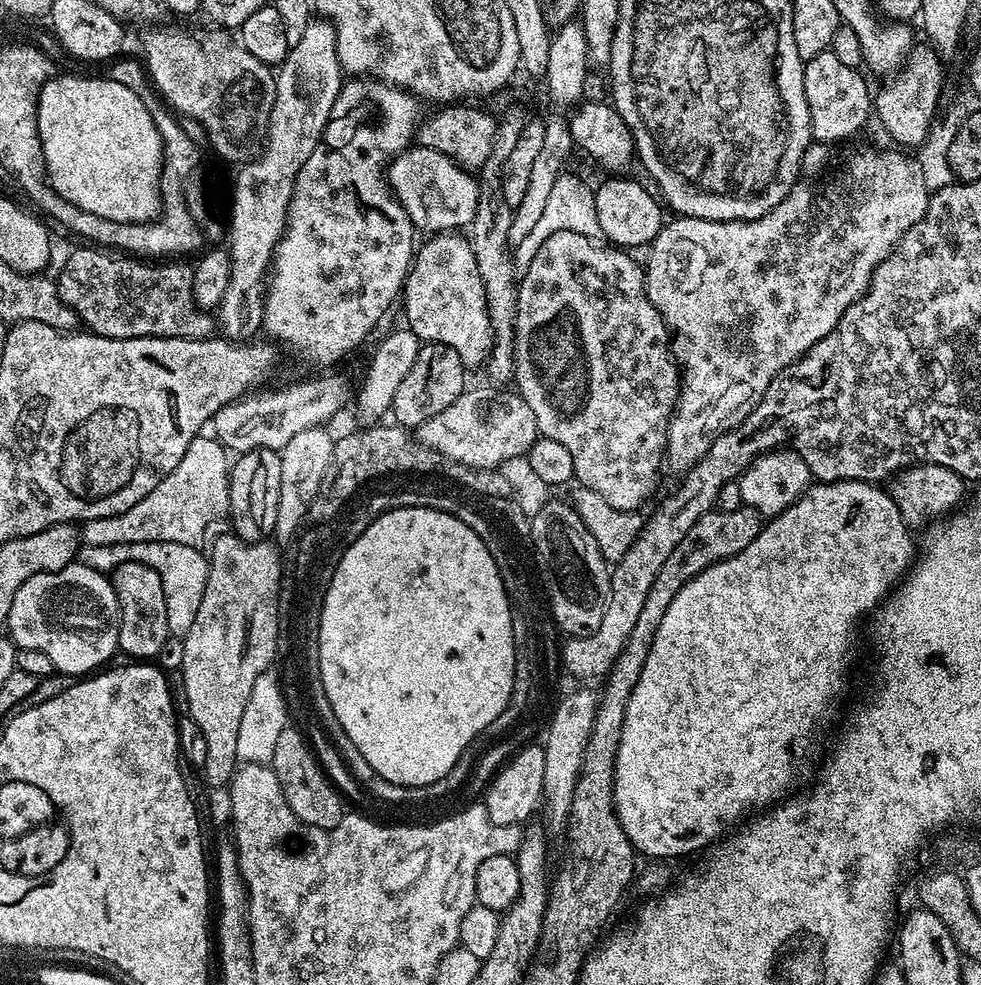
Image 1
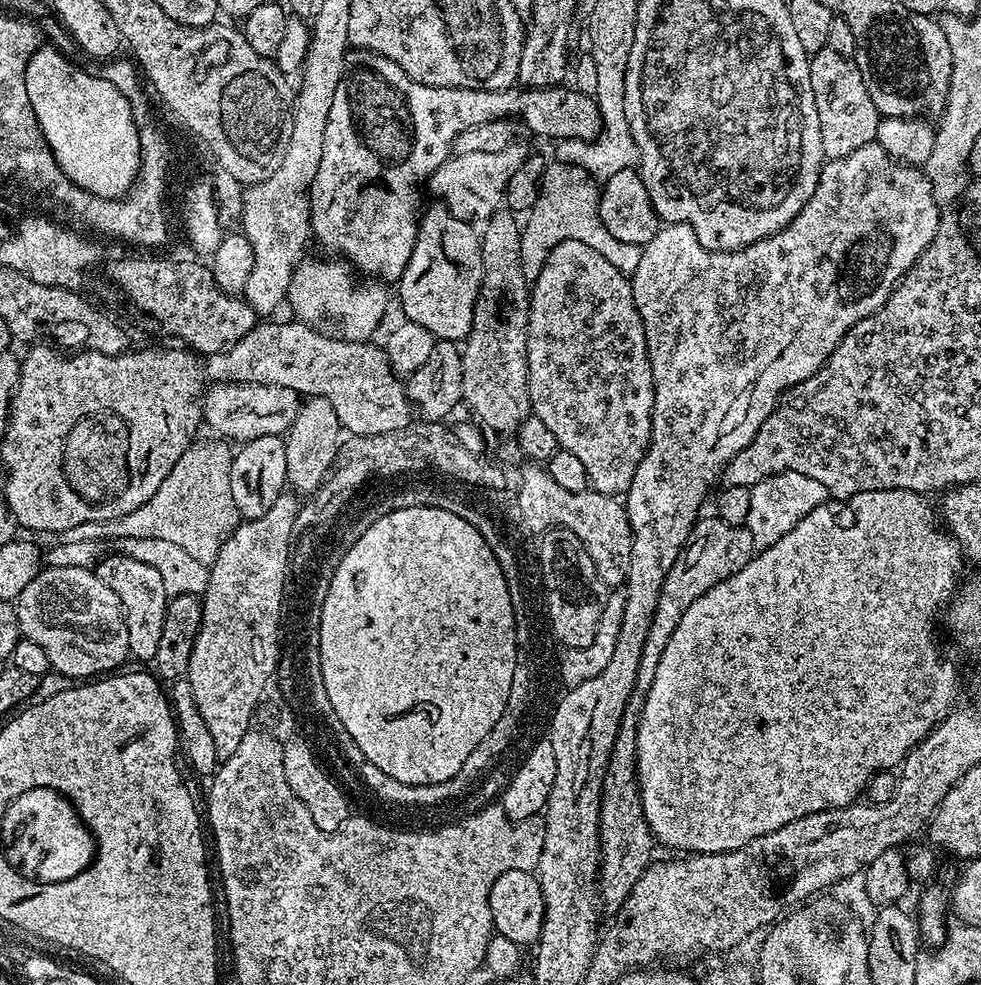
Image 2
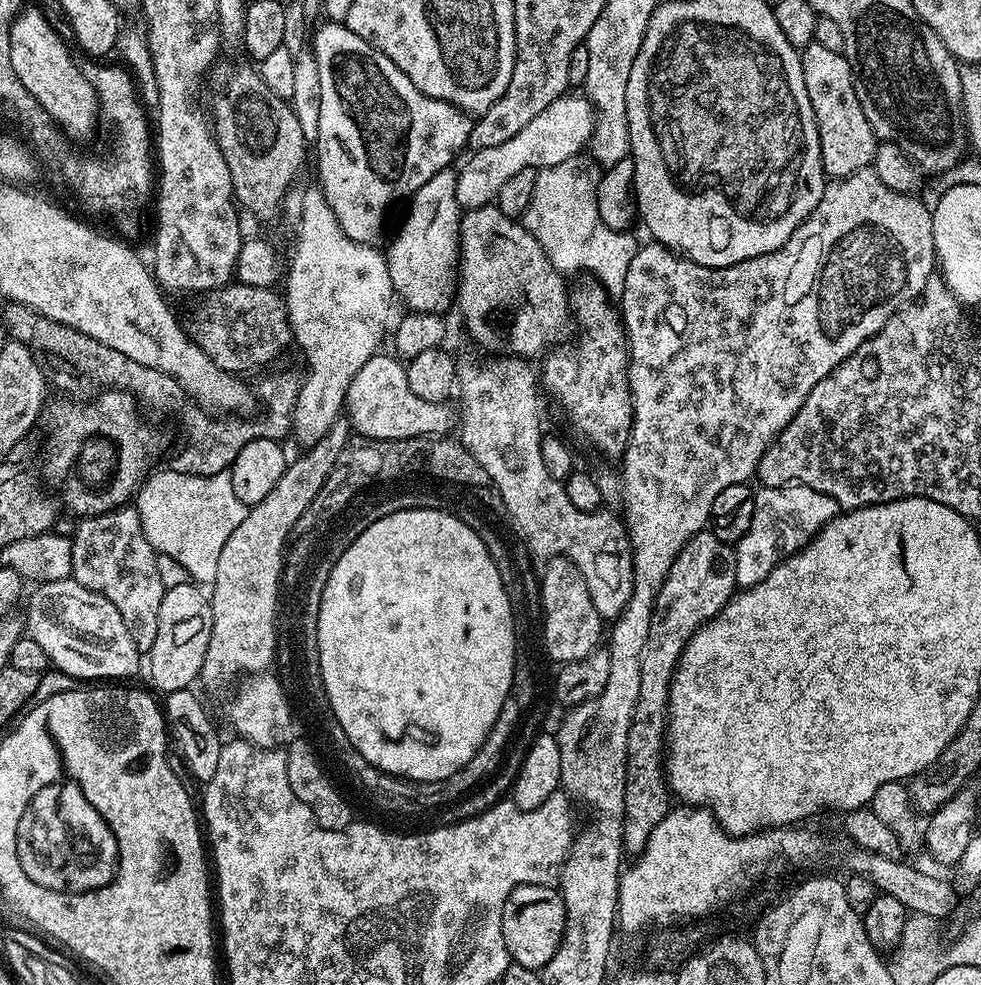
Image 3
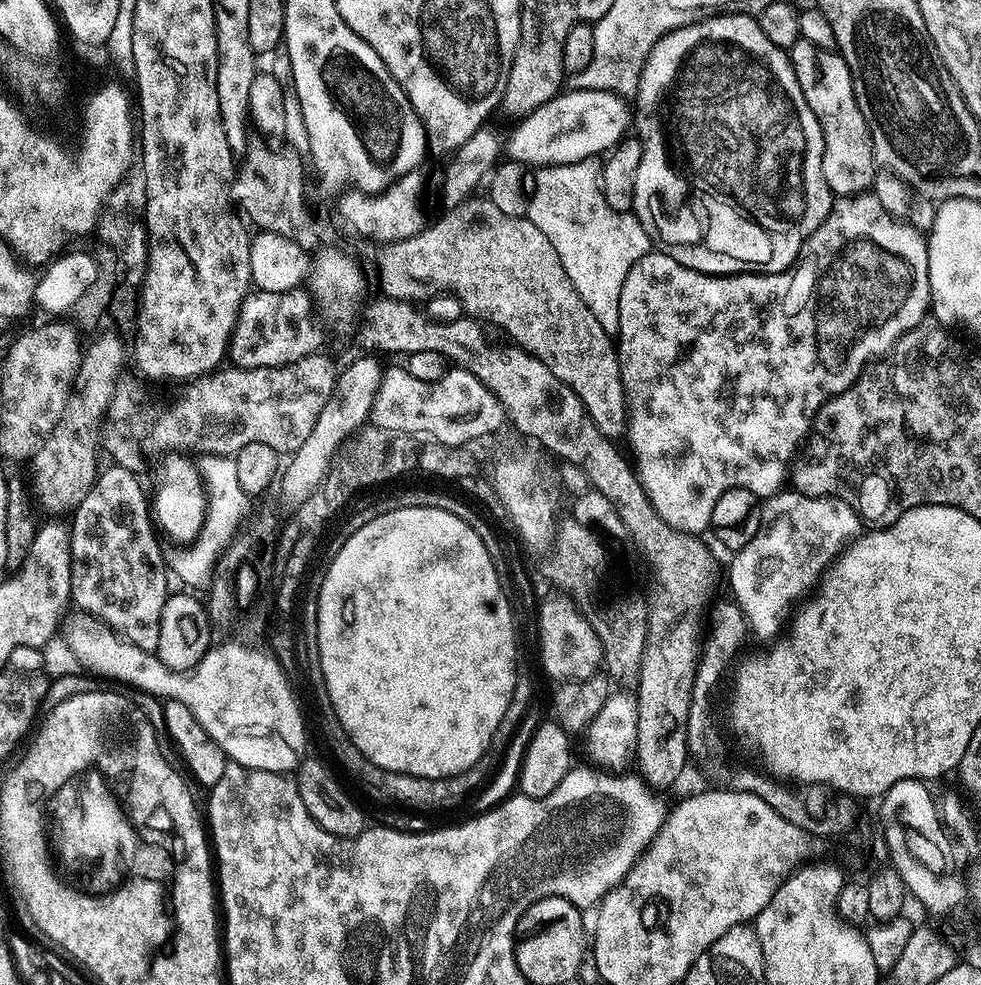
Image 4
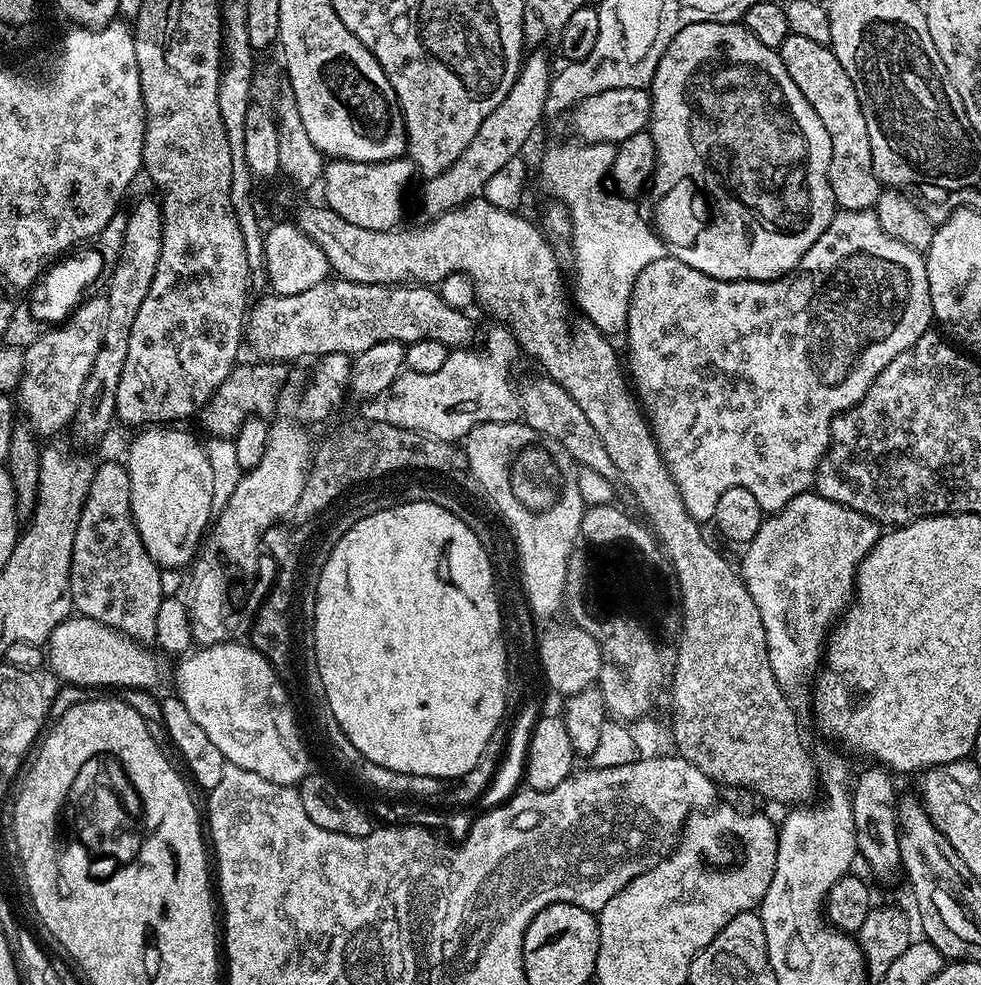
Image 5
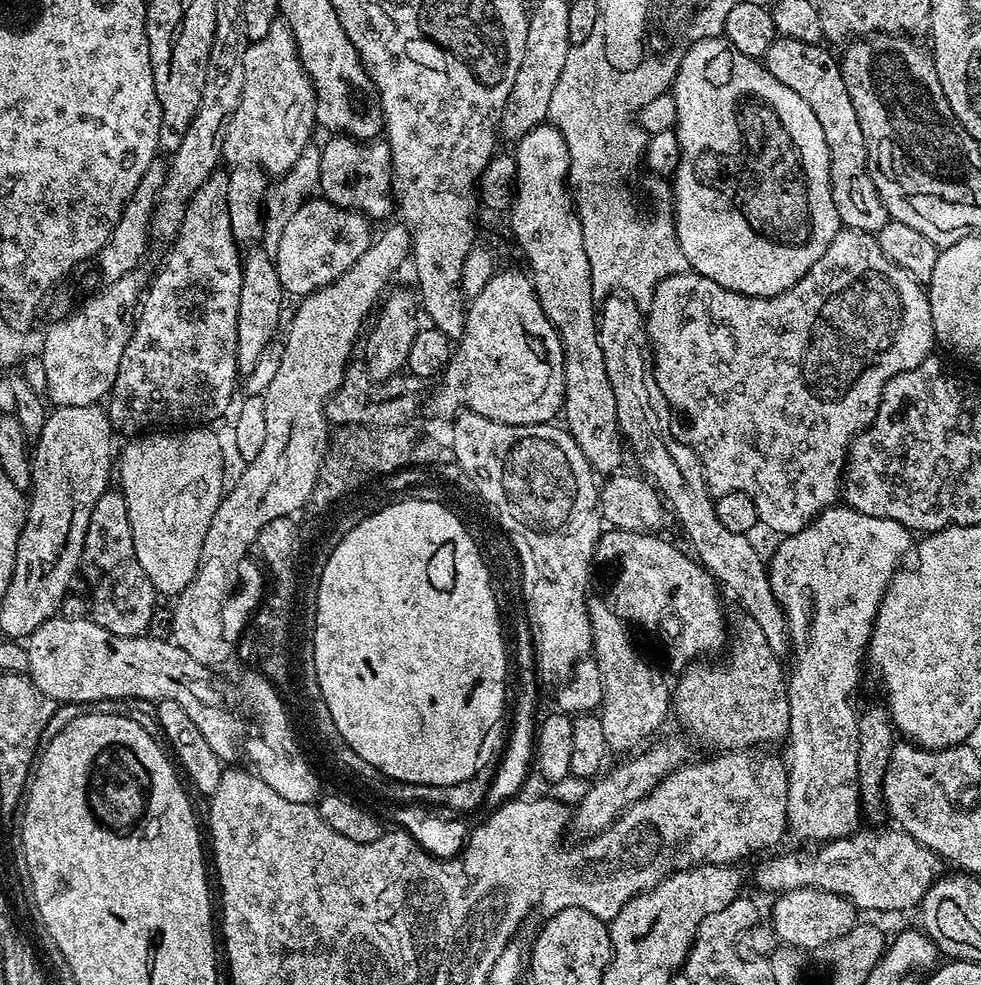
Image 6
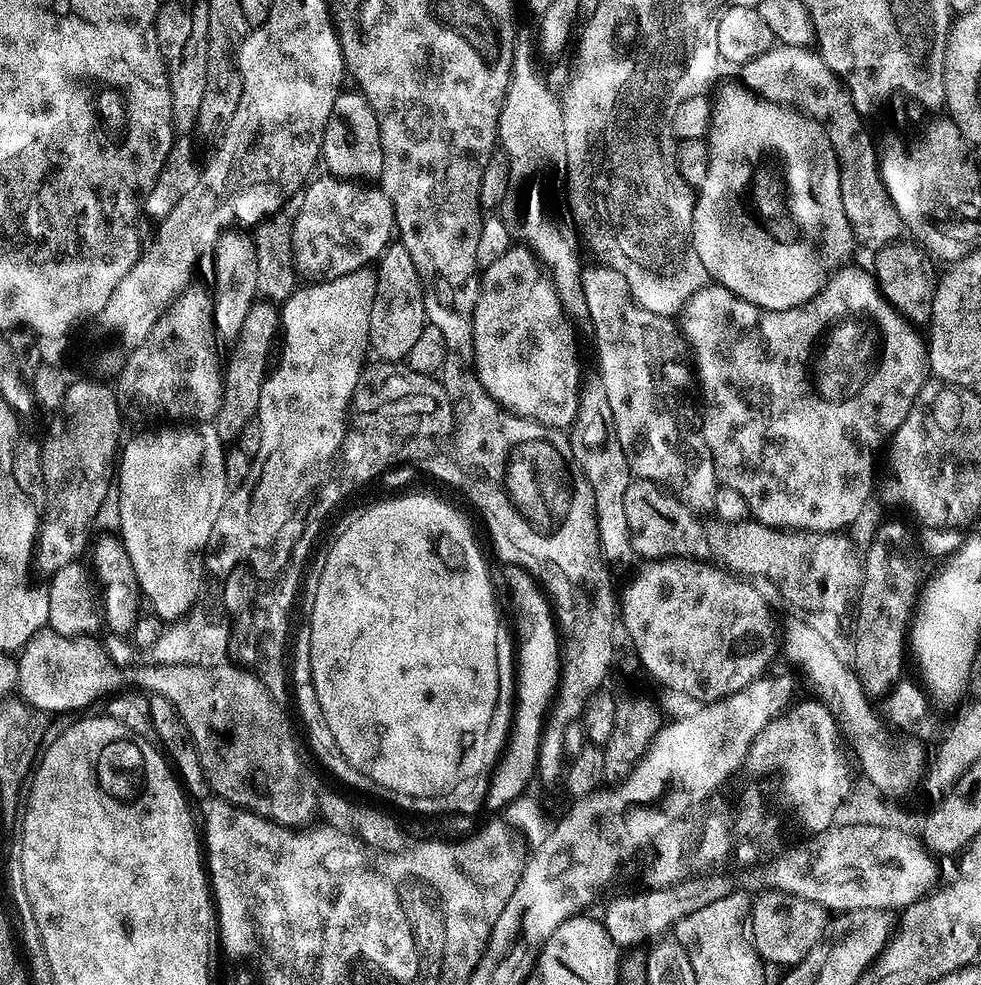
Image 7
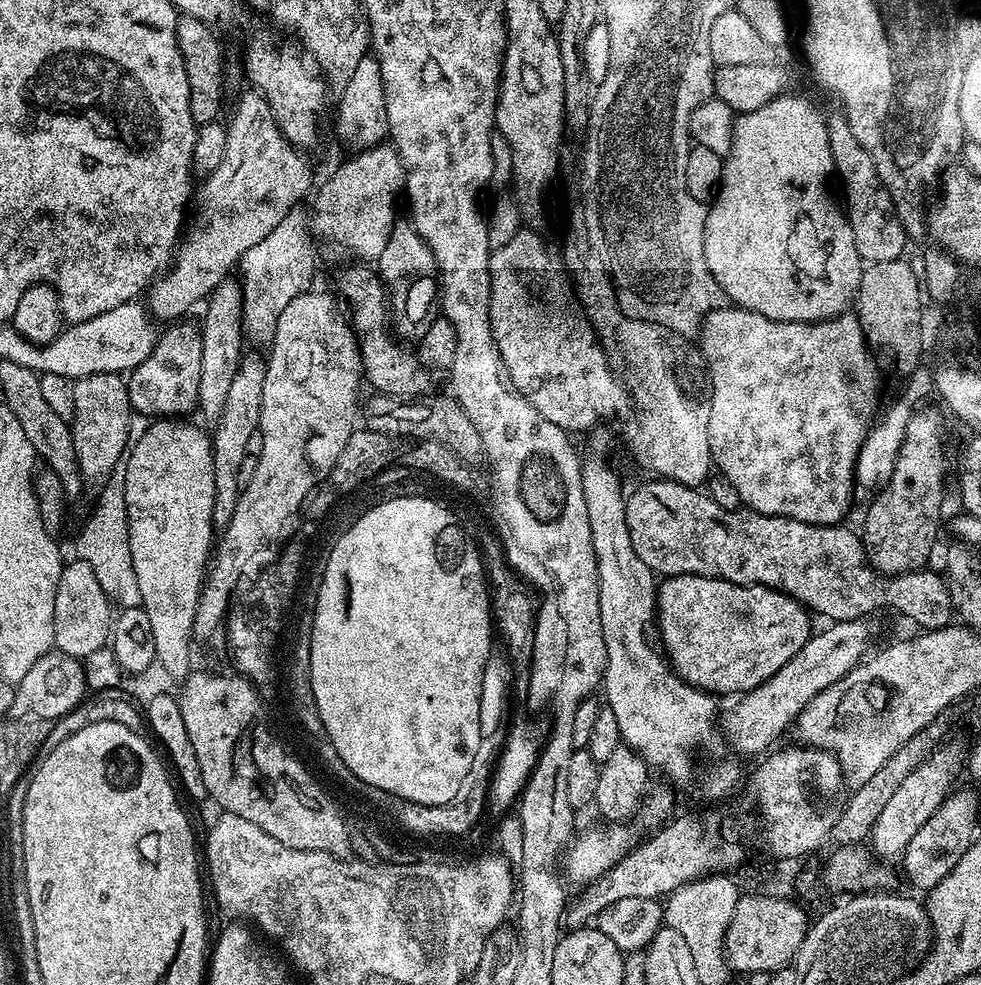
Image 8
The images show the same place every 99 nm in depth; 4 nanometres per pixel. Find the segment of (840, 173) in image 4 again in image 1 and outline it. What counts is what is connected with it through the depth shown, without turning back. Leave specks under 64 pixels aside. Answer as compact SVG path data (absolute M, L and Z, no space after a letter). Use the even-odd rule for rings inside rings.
M830 50L805 60L802 86L806 90L813 141L832 146L835 140L848 140L867 122L868 115L873 115L874 96L871 91L868 93L863 75L860 68L846 66Z

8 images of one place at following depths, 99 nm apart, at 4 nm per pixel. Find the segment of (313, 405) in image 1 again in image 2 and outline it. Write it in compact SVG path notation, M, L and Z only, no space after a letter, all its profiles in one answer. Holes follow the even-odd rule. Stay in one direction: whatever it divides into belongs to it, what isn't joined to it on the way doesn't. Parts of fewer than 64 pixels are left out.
M216 382L204 393L203 423L213 428L217 437L236 444L248 443L254 438L284 436L300 410L302 397L286 386L261 384L229 384Z

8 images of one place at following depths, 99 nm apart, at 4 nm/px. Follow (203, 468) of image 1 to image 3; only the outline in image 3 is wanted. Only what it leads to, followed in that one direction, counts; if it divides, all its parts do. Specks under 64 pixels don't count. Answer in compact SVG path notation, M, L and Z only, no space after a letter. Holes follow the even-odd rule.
M171 470L153 471L140 485L140 490L134 497L134 507L140 516L146 542L150 542L150 546L159 555L169 555L179 565L184 566L189 577L200 586L211 586L218 578L218 557L222 554L222 546L226 546L230 534L238 530L242 518L246 518L249 510L249 505L242 503L238 494L234 494L232 477L228 472L219 472L213 476L195 476Z

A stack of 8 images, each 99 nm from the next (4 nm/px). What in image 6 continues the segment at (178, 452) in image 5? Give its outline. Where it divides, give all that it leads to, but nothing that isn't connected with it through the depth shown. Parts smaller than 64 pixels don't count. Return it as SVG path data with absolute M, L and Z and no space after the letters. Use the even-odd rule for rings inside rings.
M202 426L175 430L148 430L136 434L124 449L118 452L119 491L126 498L126 510L130 514L130 534L134 534L134 554L146 570L146 578L161 595L178 595L190 583L199 566L202 542L210 522L223 500L222 450L213 429Z

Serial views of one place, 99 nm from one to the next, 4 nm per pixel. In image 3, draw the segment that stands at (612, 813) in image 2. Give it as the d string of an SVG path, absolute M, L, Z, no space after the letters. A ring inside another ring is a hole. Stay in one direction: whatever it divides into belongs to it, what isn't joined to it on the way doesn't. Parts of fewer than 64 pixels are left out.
M712 530L694 534L678 554L674 566L670 566L662 590L656 594L656 605L650 622L650 638L646 638L646 650L642 650L642 686L638 689L638 706L634 708L634 718L628 739L628 784L624 787L624 819L622 821L622 843L625 853L639 854L648 845L654 826L666 818L670 811L670 793L666 775L666 737L668 734L668 699L670 686L680 665L680 655L696 633L707 620L713 620L721 612L737 591L736 583L736 549L727 544Z

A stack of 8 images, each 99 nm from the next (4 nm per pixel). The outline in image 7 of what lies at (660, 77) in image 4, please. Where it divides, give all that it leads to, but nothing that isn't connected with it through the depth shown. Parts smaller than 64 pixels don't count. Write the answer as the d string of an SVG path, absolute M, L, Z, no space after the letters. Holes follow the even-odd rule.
M739 86L729 96L720 96L710 108L710 123L706 133L708 145L708 165L706 180L696 192L696 205L692 215L692 241L694 250L706 266L709 277L715 283L721 284L726 290L738 294L746 302L766 310L788 310L794 306L805 304L817 295L828 277L845 263L844 260L854 249L850 222L846 222L846 210L842 210L842 190L840 189L840 171L834 150L830 146L830 138L826 138L826 130L811 116L787 105L777 104L774 100L764 100L763 97Z

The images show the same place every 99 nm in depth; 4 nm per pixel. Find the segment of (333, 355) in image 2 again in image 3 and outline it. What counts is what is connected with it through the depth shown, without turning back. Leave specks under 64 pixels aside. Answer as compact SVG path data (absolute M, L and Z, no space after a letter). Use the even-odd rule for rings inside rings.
M375 354L370 357L364 366L353 376L353 380L349 384L346 401L346 416L350 421L351 427L356 428L361 437L367 436L409 436L420 434L438 434L444 436L451 433L452 428L452 412L447 407L447 403L426 402L426 398L418 398L418 394L414 394L414 390L410 390L410 382L404 373L405 365L401 363L395 355L382 356L383 354Z

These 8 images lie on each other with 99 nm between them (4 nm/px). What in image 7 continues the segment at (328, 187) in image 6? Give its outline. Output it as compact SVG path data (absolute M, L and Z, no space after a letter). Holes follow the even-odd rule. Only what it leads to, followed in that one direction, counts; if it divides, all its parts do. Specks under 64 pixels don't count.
M359 90L341 91L334 102L331 118L326 122L322 142L322 164L327 175L353 182L376 182L382 174L382 142L380 127L374 110Z

